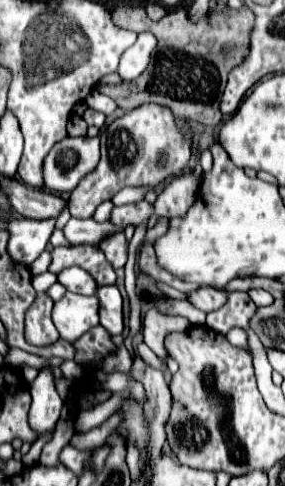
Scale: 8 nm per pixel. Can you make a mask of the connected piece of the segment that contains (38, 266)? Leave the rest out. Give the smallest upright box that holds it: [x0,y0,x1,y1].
[30,251,50,275]

